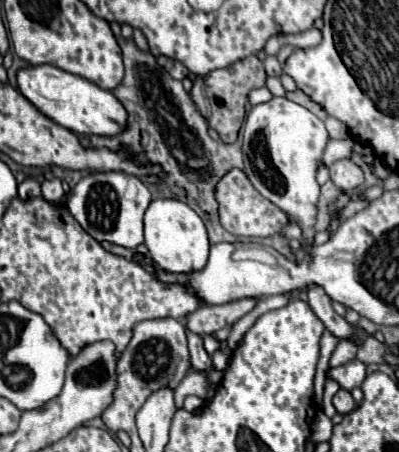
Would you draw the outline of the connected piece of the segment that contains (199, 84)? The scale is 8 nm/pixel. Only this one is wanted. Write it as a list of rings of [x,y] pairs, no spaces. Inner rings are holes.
[[[249,55],[241,61],[235,61],[229,69],[215,69],[213,73],[207,73],[205,77],[197,77],[193,81],[193,87],[191,87],[189,95],[195,103],[195,107],[199,109],[199,113],[205,117],[207,125],[213,127],[219,133],[221,141],[233,143],[237,139],[239,127],[245,119],[247,93],[251,89],[263,87],[265,79],[267,79],[267,73],[263,69],[263,63],[255,55]]]

